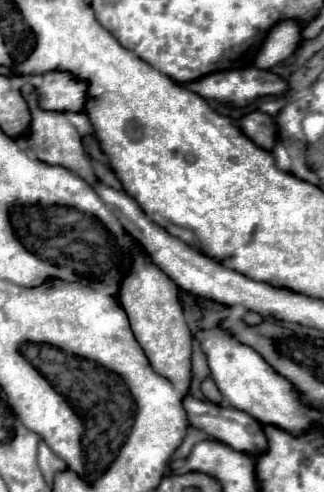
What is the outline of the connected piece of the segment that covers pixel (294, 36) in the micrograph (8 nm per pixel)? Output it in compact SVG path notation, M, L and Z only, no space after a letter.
M279 21L275 29L267 33L267 37L261 43L261 49L255 59L257 69L271 69L273 65L285 61L301 43L301 31L297 21Z

